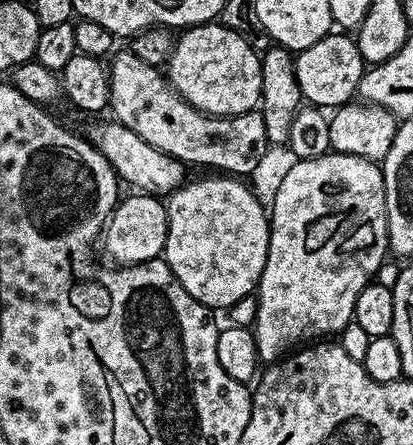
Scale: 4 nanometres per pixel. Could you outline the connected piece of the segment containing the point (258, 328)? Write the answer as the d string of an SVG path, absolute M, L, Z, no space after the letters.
M330 151L321 157L306 157L292 163L273 193L267 259L255 290L257 317L251 328L257 356L265 363L280 361L302 343L325 339L346 329L353 320L359 291L374 280L377 268L389 253L385 184L378 162Z

